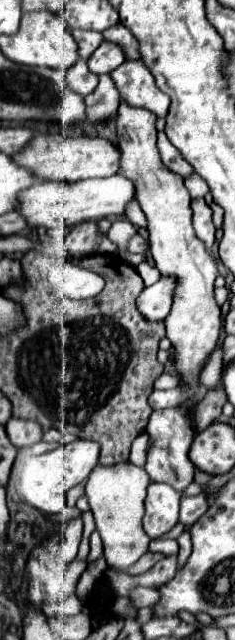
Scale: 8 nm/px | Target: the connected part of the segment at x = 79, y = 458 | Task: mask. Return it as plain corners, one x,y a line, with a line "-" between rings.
75,439
73,443
61,445
51,453
37,455
27,459
23,473
17,481
19,495
33,507
45,511
45,513
63,513
67,507
67,491
87,479
87,475
93,471
93,467
99,463
99,443
91,439

